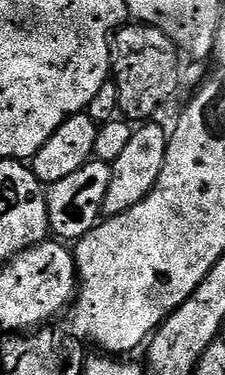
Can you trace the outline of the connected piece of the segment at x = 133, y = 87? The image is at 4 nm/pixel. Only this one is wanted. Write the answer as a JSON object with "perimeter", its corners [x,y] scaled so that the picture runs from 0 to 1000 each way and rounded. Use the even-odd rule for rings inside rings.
{"perimeter":[[[591,59],[538,69],[507,99],[502,197],[529,232],[538,304],[587,328],[640,328],[680,312],[791,243],[800,232],[796,131],[711,75],[640,59]]]}

